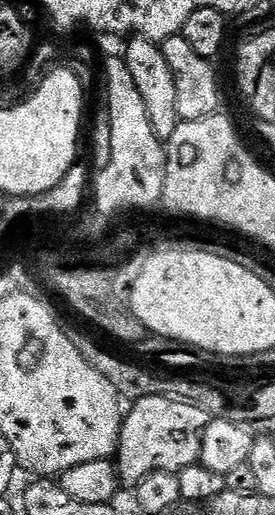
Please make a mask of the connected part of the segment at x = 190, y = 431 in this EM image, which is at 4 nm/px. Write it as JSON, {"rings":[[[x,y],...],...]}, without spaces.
{"rings":[[[152,396],[131,405],[132,413],[129,411],[125,415],[124,424],[120,427],[118,449],[118,471],[125,485],[135,486],[151,472],[178,474],[200,460],[210,413],[196,404],[199,403],[188,398]]]}

